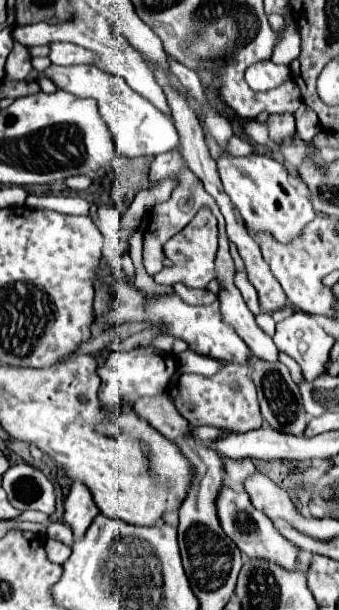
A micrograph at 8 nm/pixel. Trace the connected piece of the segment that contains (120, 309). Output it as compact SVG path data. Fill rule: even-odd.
M122 270L116 276L114 286L116 286L116 296L112 300L112 312L108 316L108 320L112 322L112 326L120 326L120 324L132 322L132 320L160 322L160 324L168 326L166 334L172 334L176 338L186 340L190 344L190 350L194 350L194 352L198 352L202 356L212 356L212 358L222 360L222 362L248 364L250 350L246 348L244 340L240 340L240 336L234 332L234 328L224 322L224 318L220 314L218 300L214 300L208 306L190 306L190 304L182 302L176 294L172 294L172 296L156 296L156 298L144 298L136 290L136 286L130 286L126 282Z

